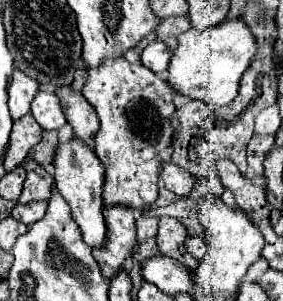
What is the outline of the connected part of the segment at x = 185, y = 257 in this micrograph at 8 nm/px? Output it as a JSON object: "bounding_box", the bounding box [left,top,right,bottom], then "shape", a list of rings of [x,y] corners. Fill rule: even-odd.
{"bounding_box":[157,217,197,273],"shape":[[[159,217],[159,233],[157,233],[157,247],[163,255],[177,259],[179,263],[187,265],[193,273],[197,261],[185,249],[185,239],[189,237],[183,223],[175,217]]]}

